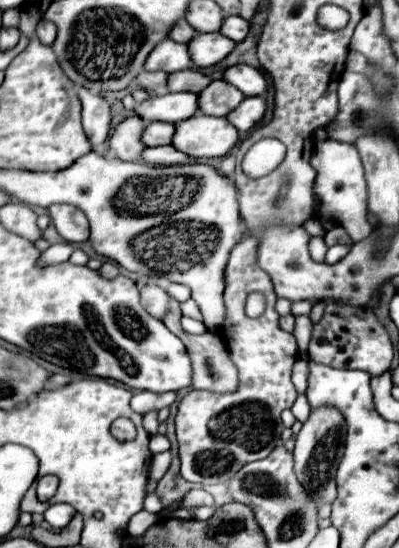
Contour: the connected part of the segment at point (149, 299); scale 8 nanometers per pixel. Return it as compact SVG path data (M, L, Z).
M153 283L143 285L139 289L139 295L141 295L141 305L147 309L147 313L151 313L153 317L161 319L163 313L165 313L169 295L159 285L153 285Z

